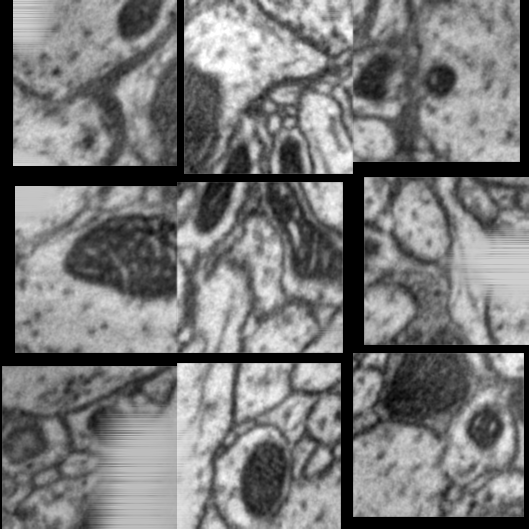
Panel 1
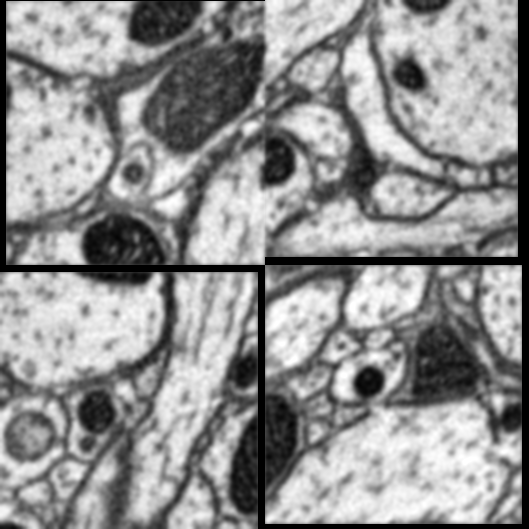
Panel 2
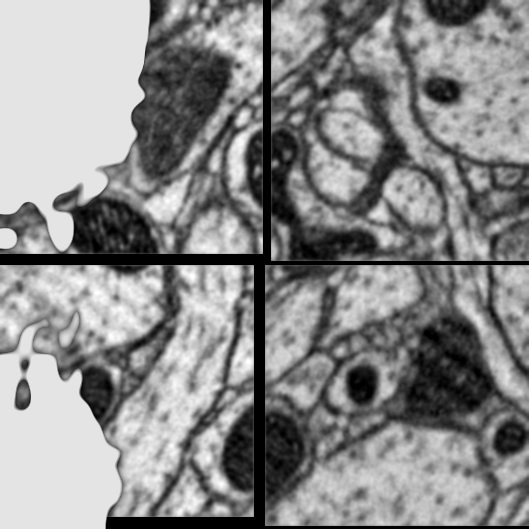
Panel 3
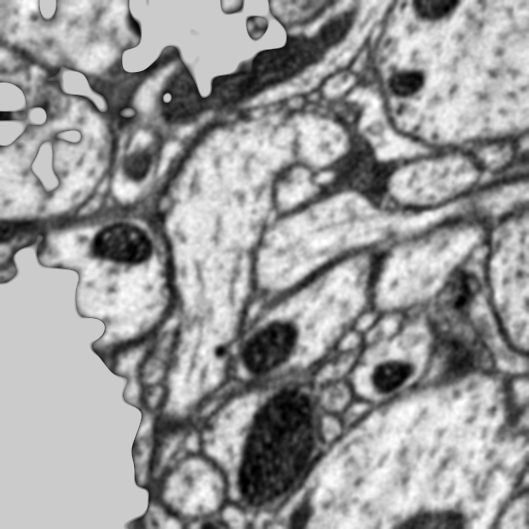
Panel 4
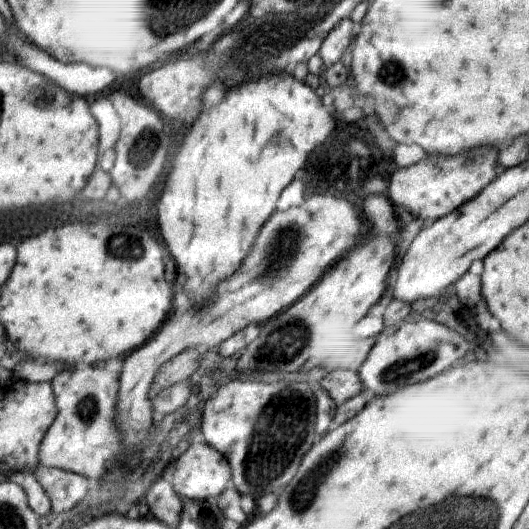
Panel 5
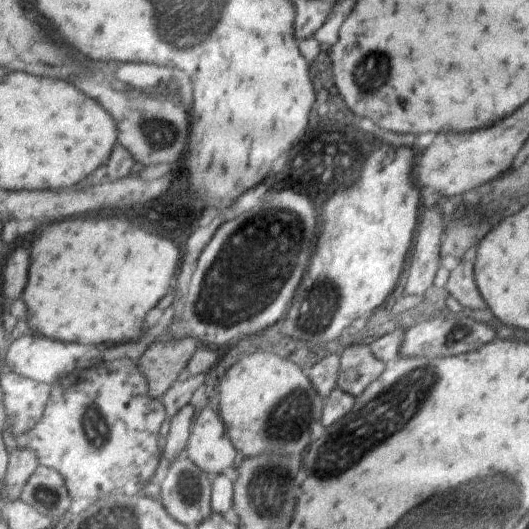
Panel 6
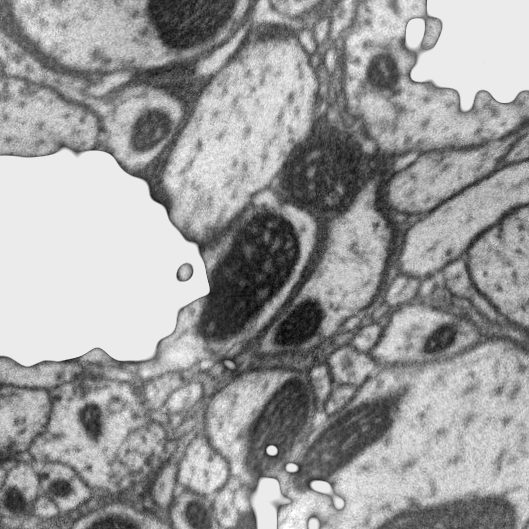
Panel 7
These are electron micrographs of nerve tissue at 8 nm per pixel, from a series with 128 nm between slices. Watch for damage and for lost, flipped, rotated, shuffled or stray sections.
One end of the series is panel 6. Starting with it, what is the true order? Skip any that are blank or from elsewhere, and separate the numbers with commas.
6, 7, 5, 4, 2, 3, 1

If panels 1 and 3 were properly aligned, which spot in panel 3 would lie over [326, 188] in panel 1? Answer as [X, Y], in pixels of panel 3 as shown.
[329, 181]

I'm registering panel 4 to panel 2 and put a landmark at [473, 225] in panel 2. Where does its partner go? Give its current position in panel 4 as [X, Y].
[486, 213]

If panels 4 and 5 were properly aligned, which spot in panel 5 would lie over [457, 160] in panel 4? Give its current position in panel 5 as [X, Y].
[458, 176]

